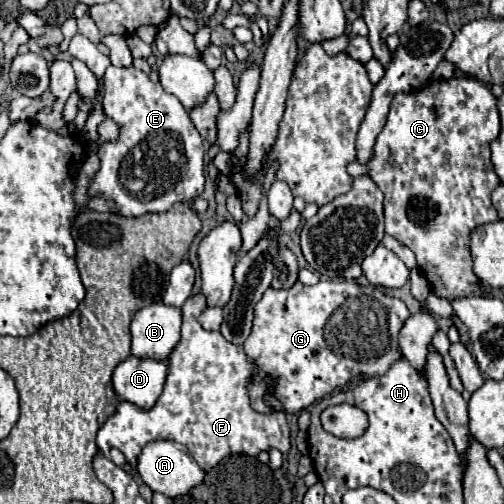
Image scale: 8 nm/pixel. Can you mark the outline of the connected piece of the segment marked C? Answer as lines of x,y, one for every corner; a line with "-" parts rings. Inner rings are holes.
470,76
434,80
418,92
400,92
394,96
386,126
376,138
372,164
364,166
364,172
368,172
384,192
386,234
394,236
416,254
418,268
432,284
432,292
446,300
482,294
478,286
480,280
472,272
470,234
476,226
498,220
498,212
490,202
492,190
500,184
490,160
490,144
498,138
498,134
498,100
482,82

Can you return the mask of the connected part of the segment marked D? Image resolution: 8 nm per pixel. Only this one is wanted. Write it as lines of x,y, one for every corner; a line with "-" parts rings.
130,356
116,366
112,384
118,398
130,400
140,408
150,408
158,400
166,376
168,376
168,358
156,360

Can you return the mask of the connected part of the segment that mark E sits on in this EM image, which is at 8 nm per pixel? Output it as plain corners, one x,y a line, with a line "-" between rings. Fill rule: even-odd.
108,66
104,74
106,92
104,92
104,112
120,124
118,142
108,142
100,146
100,170
90,184
90,196
112,198
122,216
144,216
150,212
166,212
176,202
188,202
202,194
204,190
204,140
196,132
188,112
168,94
158,82
150,82
148,74
130,68

